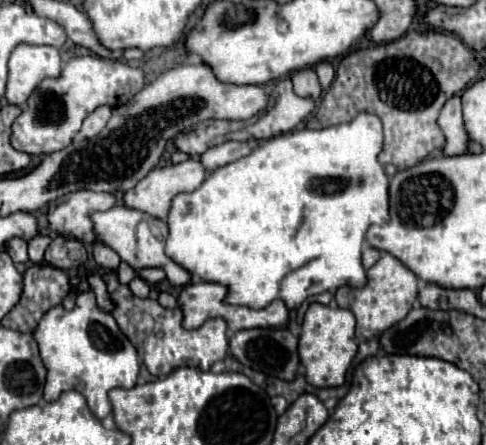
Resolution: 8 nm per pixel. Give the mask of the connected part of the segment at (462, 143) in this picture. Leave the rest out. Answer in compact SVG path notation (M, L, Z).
M454 94L442 108L440 118L438 118L440 128L444 130L446 144L444 144L444 154L454 156L454 154L464 154L466 144L468 144L468 134L462 122L462 108L460 108L460 96Z

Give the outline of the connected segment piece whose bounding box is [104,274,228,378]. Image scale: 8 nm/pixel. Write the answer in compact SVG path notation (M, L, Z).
M106 274L104 280L106 280L110 296L114 300L112 316L118 320L118 326L122 328L122 332L126 332L128 340L138 350L138 356L150 374L164 378L174 368L180 368L180 366L210 370L210 366L214 362L224 360L224 356L228 352L228 336L226 336L226 322L222 318L206 320L206 324L202 324L196 330L184 330L182 312L178 308L166 310L156 300L134 298L130 288L120 286L118 278L114 274Z

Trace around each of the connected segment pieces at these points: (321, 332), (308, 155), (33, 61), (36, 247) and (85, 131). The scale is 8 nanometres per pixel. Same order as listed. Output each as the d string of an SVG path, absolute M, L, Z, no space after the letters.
M312 302L308 306L298 340L300 364L306 368L308 384L316 388L332 388L344 384L346 370L358 350L358 344L354 340L354 324L356 320L350 310L338 306L324 306L318 302Z
M366 112L338 126L292 130L264 140L248 156L210 172L194 192L178 194L172 200L166 220L166 256L182 264L194 278L226 286L226 304L250 308L264 308L272 300L281 299L288 310L294 310L308 296L330 288L362 288L366 284L366 270L360 262L364 234L372 224L390 220L388 176L378 162L380 150L382 122Z
M18 44L8 60L8 82L6 100L10 104L24 104L30 92L46 78L60 76L62 58L54 46Z
M36 236L34 240L28 242L28 256L30 256L32 264L40 264L44 260L44 252L46 252L48 244L50 244L48 236Z
M100 106L90 116L86 116L82 130L80 130L82 138L94 138L106 126L106 122L110 120L110 114L112 114L110 106Z

